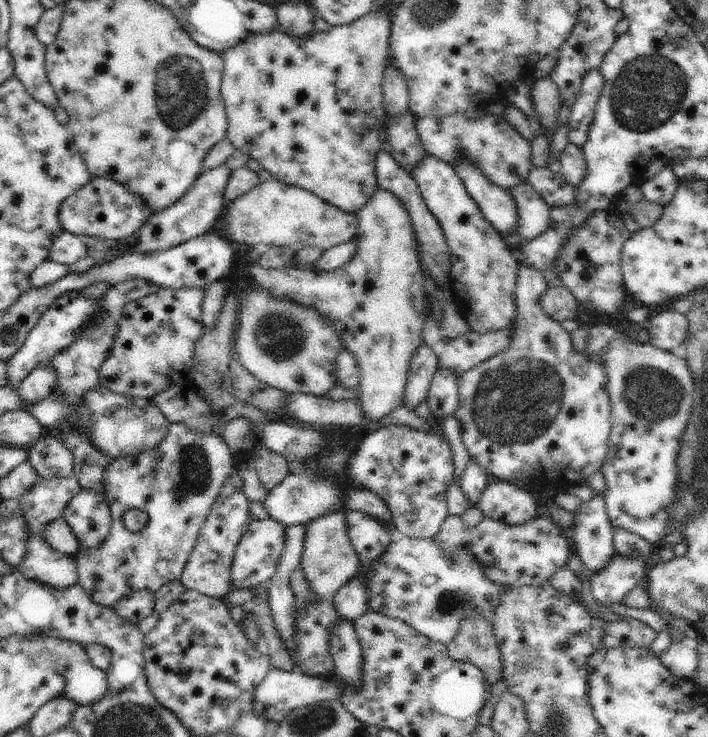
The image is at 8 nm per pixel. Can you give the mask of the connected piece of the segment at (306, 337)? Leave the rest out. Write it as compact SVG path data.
M251 288L240 300L234 349L241 366L268 386L288 394L324 397L336 384L336 356L343 349L336 330L320 321L314 308L278 300L263 288Z

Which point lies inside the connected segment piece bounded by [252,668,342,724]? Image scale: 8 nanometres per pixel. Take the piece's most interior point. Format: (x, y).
(281, 692)

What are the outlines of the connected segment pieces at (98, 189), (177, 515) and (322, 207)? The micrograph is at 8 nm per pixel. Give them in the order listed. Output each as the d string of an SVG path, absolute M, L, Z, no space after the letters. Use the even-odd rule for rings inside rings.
M92 177L88 184L60 204L58 220L64 231L78 236L84 234L94 239L120 240L140 230L153 214L144 198L128 190L128 186L122 186L112 178Z
M184 422L171 423L166 438L156 448L144 454L132 454L126 458L112 459L104 472L104 500L109 502L112 515L112 528L102 546L92 550L80 550L74 554L78 569L78 584L96 603L114 608L120 598L128 594L148 590L158 592L164 583L180 579L180 574L194 550L200 529L210 514L213 502L218 498L226 478L232 474L237 464L226 441L213 432L190 430ZM125 510L142 510L148 514L148 522L138 532L130 532L124 526L122 517Z
M274 178L259 183L250 193L239 196L222 214L228 230L227 238L248 246L287 246L298 251L305 246L322 250L340 246L356 236L358 219L312 194L309 190L284 184Z

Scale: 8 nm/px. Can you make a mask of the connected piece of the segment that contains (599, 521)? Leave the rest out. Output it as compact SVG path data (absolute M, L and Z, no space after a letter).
M604 495L593 496L589 501L582 502L580 508L574 512L574 524L565 533L569 542L574 542L576 555L582 561L583 566L593 574L600 572L608 562L616 556L614 550L613 536L614 529L605 509Z

